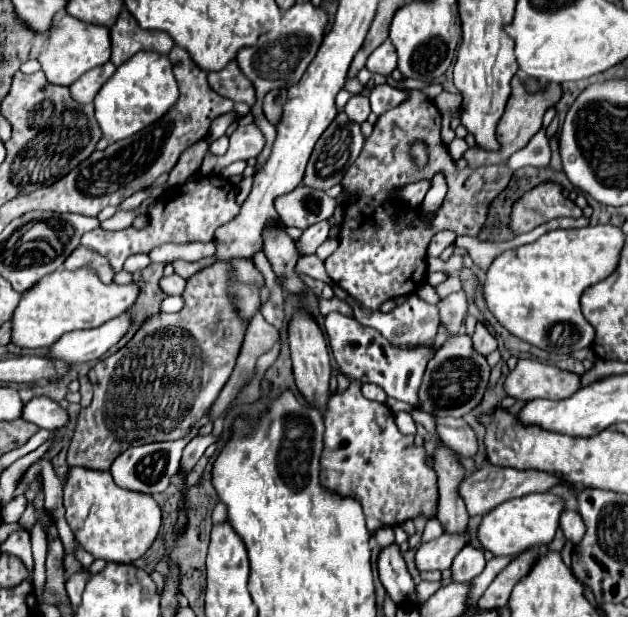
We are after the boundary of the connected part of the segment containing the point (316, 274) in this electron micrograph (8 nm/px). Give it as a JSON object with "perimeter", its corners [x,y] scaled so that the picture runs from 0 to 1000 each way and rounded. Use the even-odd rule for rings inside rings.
{"perimeter":[[[484,413],[484,417],[478,417],[475,426],[471,426],[471,442],[475,442],[475,446],[487,442],[487,446],[494,446],[494,449],[500,449],[500,452],[510,452],[510,455],[516,455],[516,459],[525,459],[522,442],[519,442],[519,436],[516,436],[516,426],[513,426],[503,413]]]}

